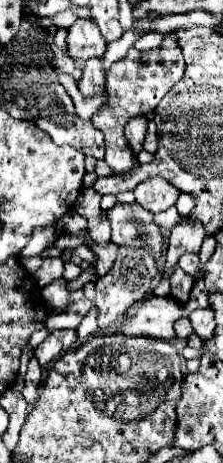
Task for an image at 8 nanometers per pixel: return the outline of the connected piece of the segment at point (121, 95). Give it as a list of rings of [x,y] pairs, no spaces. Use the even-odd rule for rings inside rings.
[[[174,32],[164,34],[162,46],[148,52],[138,52],[134,48],[128,50],[128,54],[112,64],[110,72],[106,74],[106,90],[108,90],[108,104],[100,108],[100,112],[92,118],[94,126],[104,132],[106,138],[106,164],[112,168],[114,174],[130,172],[134,168],[134,156],[130,154],[128,142],[124,136],[124,124],[134,118],[142,116],[146,112],[152,112],[158,102],[164,98],[164,94],[184,76],[184,58],[182,50],[178,48],[178,40],[174,40]]]

